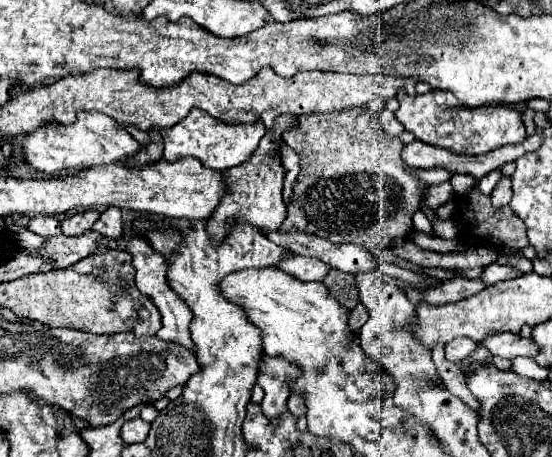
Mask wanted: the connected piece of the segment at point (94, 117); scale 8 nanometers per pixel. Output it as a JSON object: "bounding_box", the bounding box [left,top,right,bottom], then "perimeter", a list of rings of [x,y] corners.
{"bounding_box":[22,111,140,175],"perimeter":[[[84,111],[76,115],[76,121],[70,125],[50,121],[38,131],[22,137],[22,153],[26,163],[34,169],[44,171],[48,175],[56,175],[62,171],[80,171],[92,165],[108,165],[116,161],[124,161],[128,155],[136,153],[140,145],[130,137],[124,127],[118,127],[114,119],[100,111]]]}

